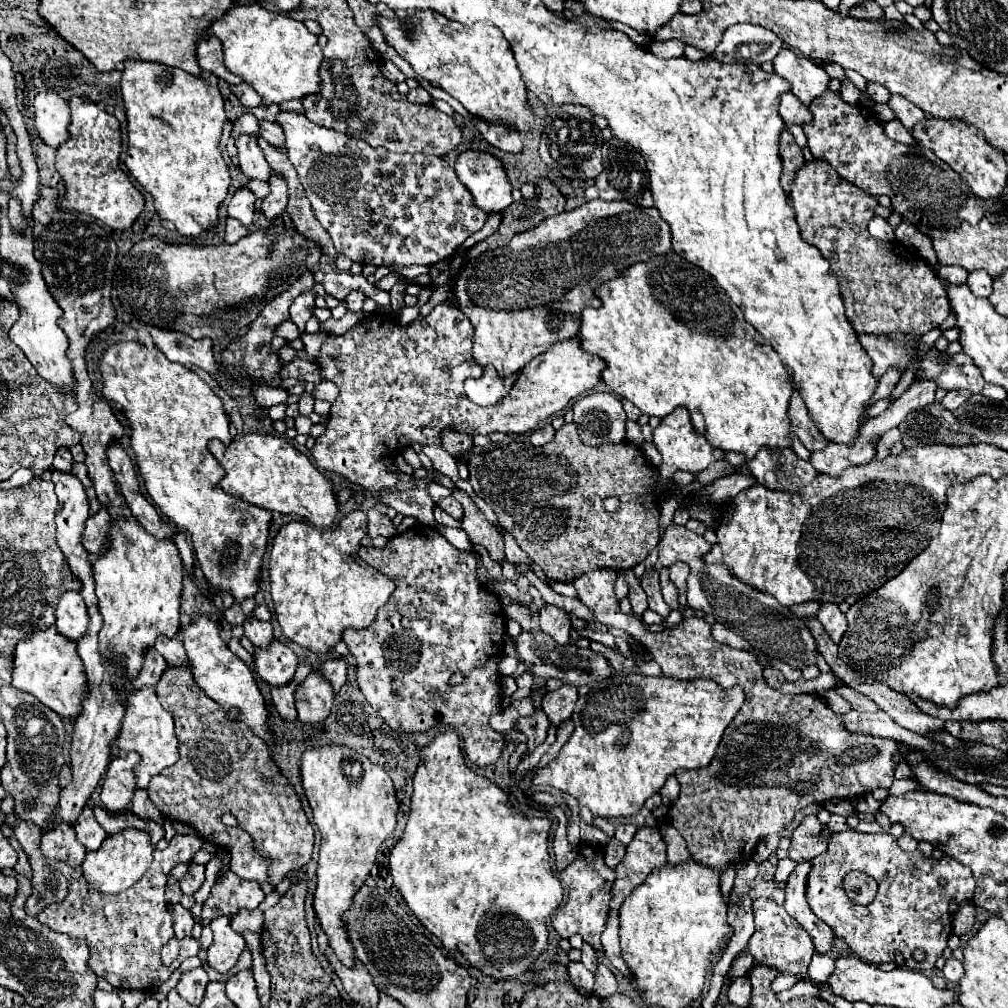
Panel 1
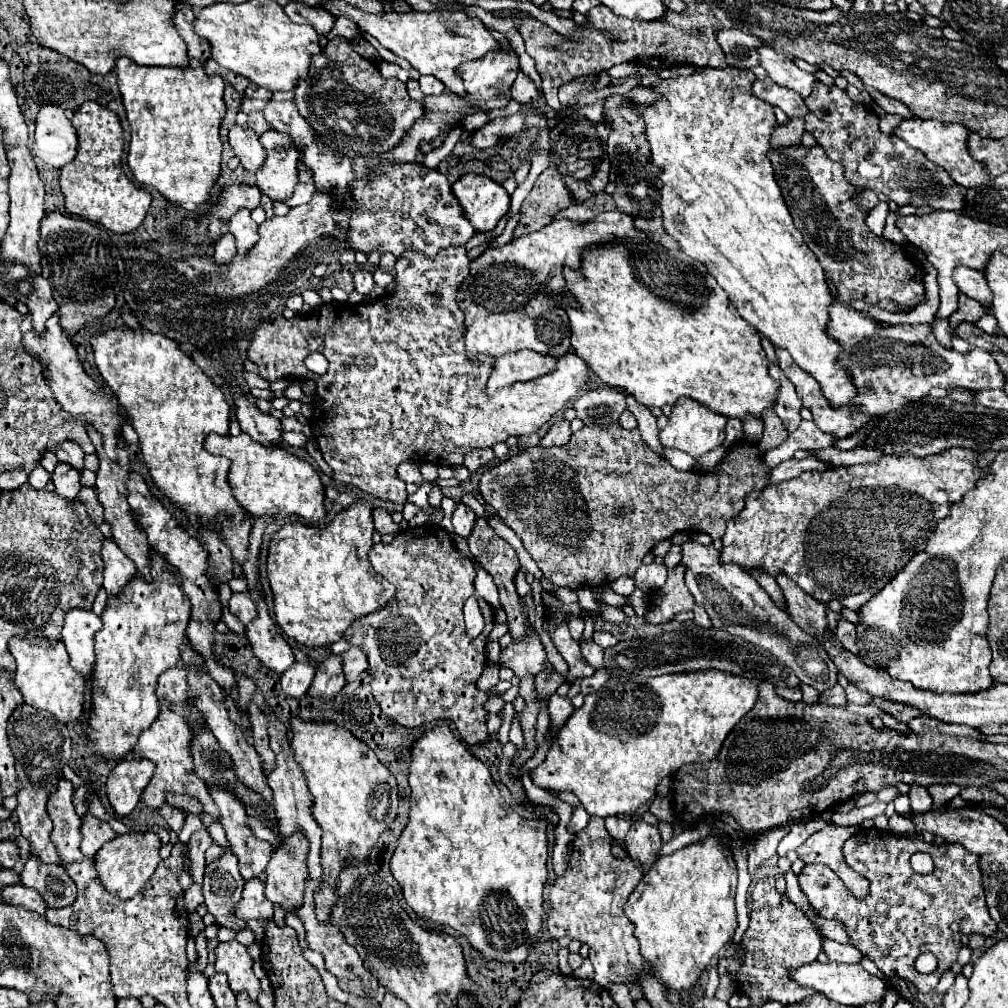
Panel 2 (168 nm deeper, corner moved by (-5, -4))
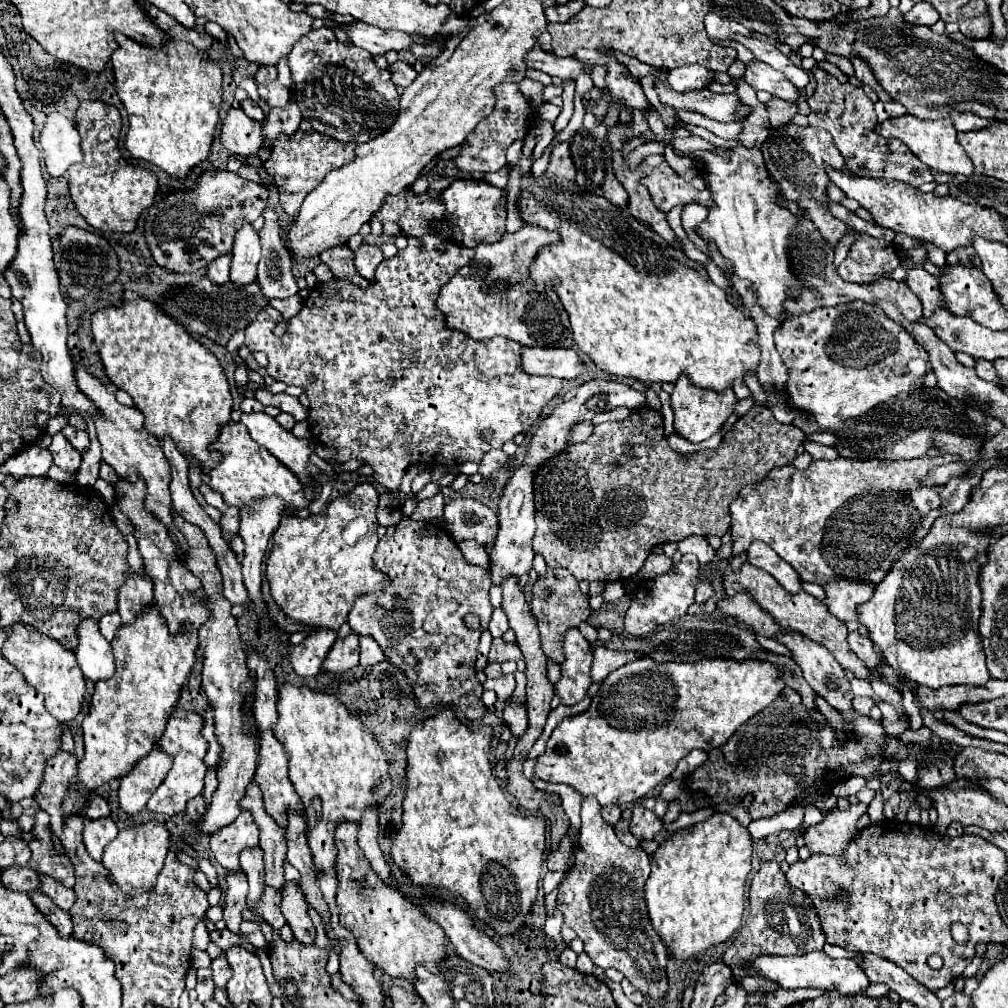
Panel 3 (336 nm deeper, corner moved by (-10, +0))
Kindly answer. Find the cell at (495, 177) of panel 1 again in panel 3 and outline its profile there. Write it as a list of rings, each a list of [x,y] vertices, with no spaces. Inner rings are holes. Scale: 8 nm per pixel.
[[[457,179],[441,195],[447,205],[447,219],[453,227],[453,241],[459,245],[475,247],[479,243],[495,243],[505,235],[505,207],[507,191],[493,187],[485,181]]]

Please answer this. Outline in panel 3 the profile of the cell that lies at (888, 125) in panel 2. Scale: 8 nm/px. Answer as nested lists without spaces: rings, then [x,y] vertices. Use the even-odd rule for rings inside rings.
[[[877,101],[875,103],[875,111],[877,111],[877,117],[879,117],[879,123],[881,121],[887,121],[887,119],[893,119],[893,117],[899,117],[899,115],[905,115],[907,109],[895,101],[889,101],[889,103],[883,103],[883,101]]]

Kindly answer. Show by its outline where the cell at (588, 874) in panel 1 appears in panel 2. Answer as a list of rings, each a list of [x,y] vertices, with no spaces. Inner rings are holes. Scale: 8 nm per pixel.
[[[590,817],[586,829],[574,835],[568,867],[550,889],[550,913],[546,919],[546,927],[552,939],[560,939],[562,935],[566,935],[588,945],[590,961],[596,971],[594,981],[598,985],[636,985],[634,973],[650,973],[650,965],[642,961],[638,939],[634,937],[634,925],[624,915],[624,903],[640,883],[644,869],[628,855],[624,859],[614,857],[610,845],[612,837],[608,835],[604,819],[600,817]]]

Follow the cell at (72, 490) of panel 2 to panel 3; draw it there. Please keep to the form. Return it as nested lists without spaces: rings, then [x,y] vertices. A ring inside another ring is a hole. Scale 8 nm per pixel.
[[[61,433],[53,435],[53,443],[51,443],[49,451],[53,453],[53,461],[55,461],[55,465],[59,469],[63,469],[63,471],[67,471],[71,475],[75,475],[79,471],[79,467],[81,467],[81,453],[75,451],[73,445],[67,443],[67,439]]]

